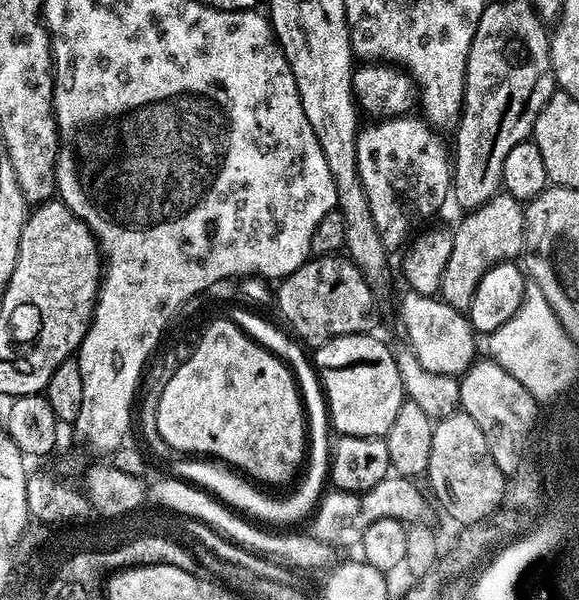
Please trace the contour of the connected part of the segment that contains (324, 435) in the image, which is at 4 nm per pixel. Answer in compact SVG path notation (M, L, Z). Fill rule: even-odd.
M304 367L304 371L299 373L299 375L304 375L304 386L299 389L300 394L308 391L308 397L302 401L305 407L312 403L312 411L308 415L316 415L316 451L309 447L307 448L306 470L299 476L295 486L291 488L293 491L289 495L282 496L281 499L276 495L267 495L265 492L267 490L260 487L257 487L255 491L248 491L252 484L251 482L247 487L244 487L244 491L240 491L240 506L238 506L236 511L243 513L248 519L260 525L267 525L272 529L292 529L295 528L292 527L295 523L300 523L303 519L304 522L311 520L313 512L319 505L321 496L326 491L326 484L330 479L330 420L328 418L328 404L324 397L324 388L321 387L318 376L308 375L308 368Z

